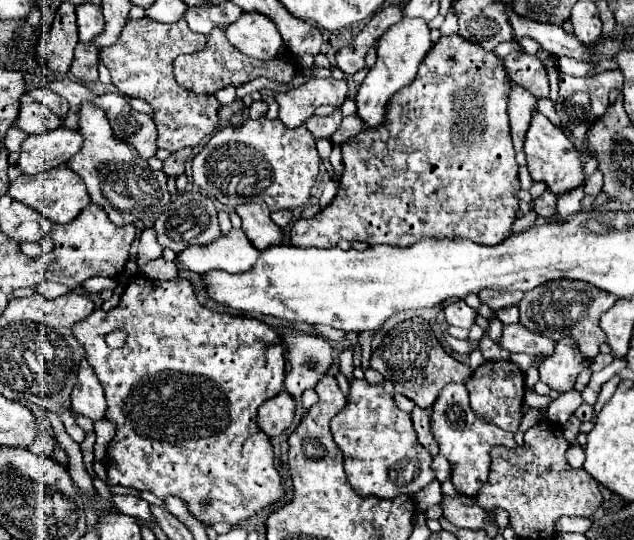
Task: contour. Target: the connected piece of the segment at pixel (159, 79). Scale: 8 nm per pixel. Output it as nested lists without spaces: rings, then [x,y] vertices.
[[[144,16],[140,20],[130,20],[116,44],[102,48],[98,54],[100,62],[110,70],[112,84],[122,94],[142,98],[152,106],[152,118],[158,128],[158,148],[166,148],[170,152],[186,146],[194,148],[200,144],[202,138],[210,136],[218,128],[218,110],[222,108],[222,104],[216,100],[216,96],[198,96],[182,88],[172,74],[172,62],[176,56],[184,52],[198,52],[206,48],[206,42],[208,38],[204,34],[190,32],[184,20],[162,24]]]

